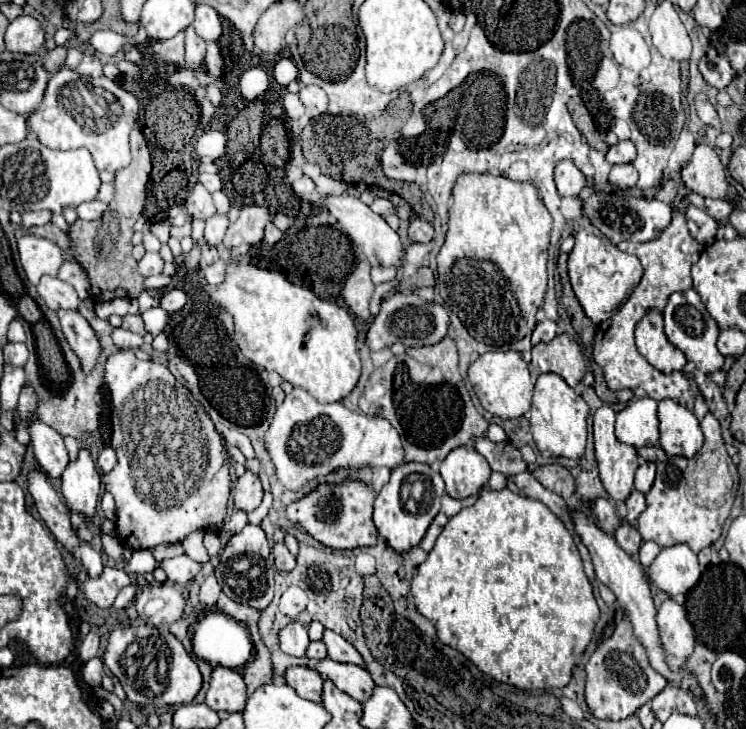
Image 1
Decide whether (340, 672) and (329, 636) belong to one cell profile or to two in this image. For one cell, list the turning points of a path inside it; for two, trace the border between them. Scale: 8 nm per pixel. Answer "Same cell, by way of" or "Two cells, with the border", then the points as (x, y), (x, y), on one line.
Two cells, with the border (327, 658), (331, 659), (332, 661), (337, 661), (340, 663), (351, 663), (354, 665), (359, 665), (360, 667), (365, 667)

